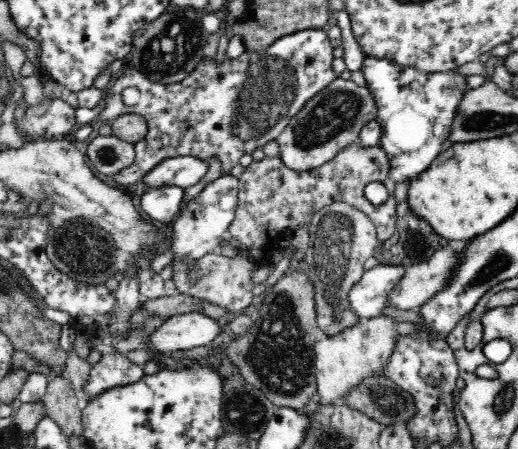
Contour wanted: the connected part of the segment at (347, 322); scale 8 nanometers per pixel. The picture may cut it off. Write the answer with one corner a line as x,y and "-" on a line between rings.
334,202
321,208
311,218
309,226
310,244
305,259
307,275
315,289
317,326
323,336
334,336
360,320
348,310
348,291
361,281
365,262
379,255
380,242
376,227
366,213
344,202

